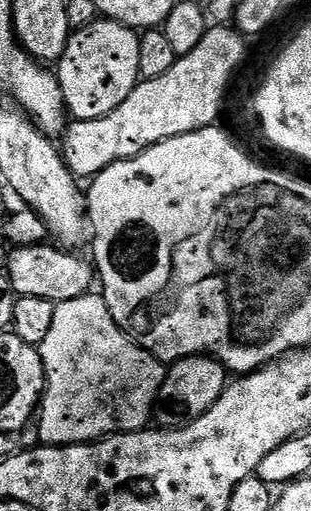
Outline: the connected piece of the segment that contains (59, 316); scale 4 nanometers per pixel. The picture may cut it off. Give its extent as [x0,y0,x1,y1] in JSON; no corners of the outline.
[35,292,166,446]

